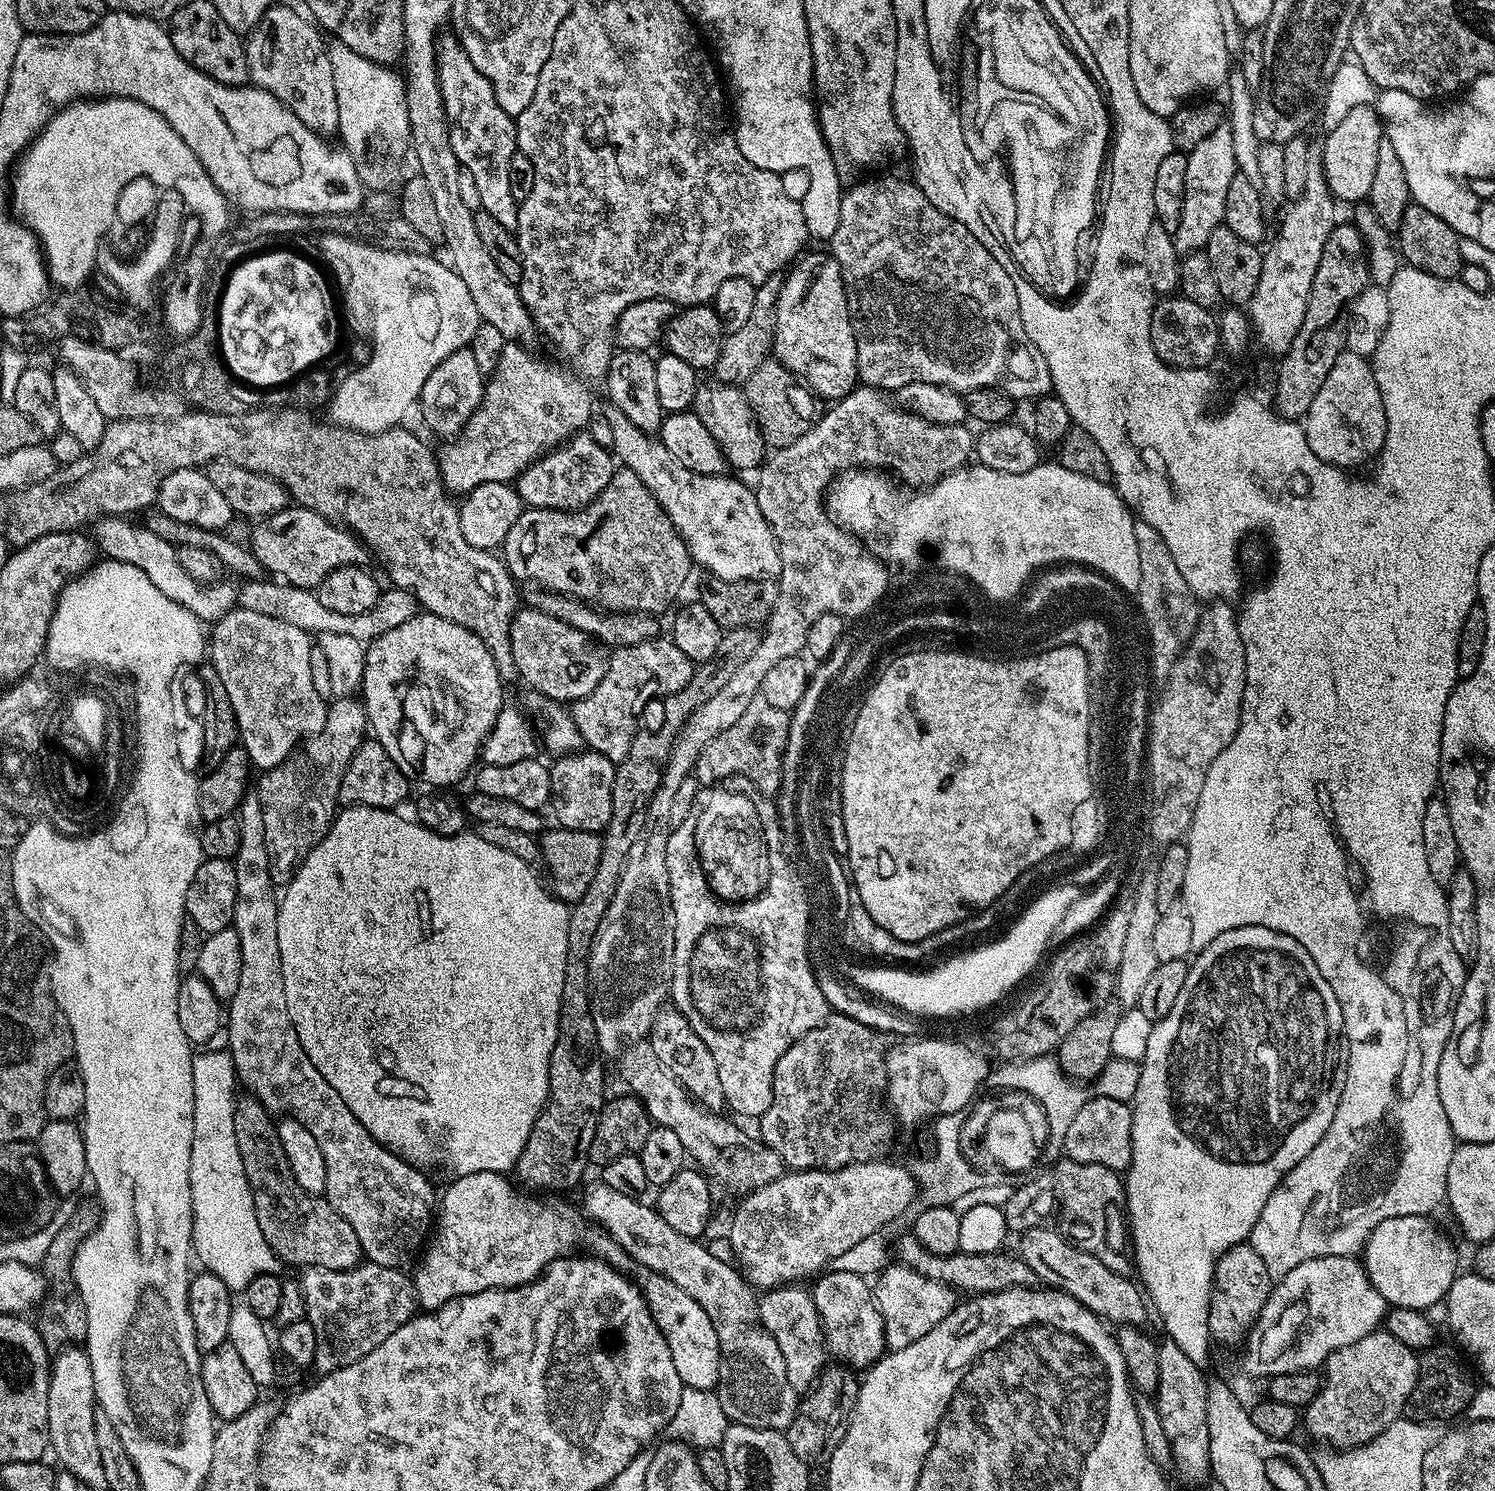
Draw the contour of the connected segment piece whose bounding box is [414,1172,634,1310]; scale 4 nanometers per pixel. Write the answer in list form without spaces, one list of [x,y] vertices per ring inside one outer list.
[[[499,1172],[466,1174],[455,1177],[451,1181],[453,1184],[442,1192],[438,1200],[434,1238],[427,1241],[422,1252],[424,1261],[416,1274],[414,1273],[416,1298],[421,1309],[439,1310],[443,1304],[459,1296],[473,1296],[495,1288],[517,1288],[529,1284],[544,1275],[555,1260],[573,1255],[584,1248],[588,1248],[584,1250],[591,1255],[619,1268],[621,1272],[631,1273],[630,1270],[634,1267],[632,1257],[607,1232],[589,1223],[577,1205],[575,1208],[574,1205],[567,1204],[564,1198],[535,1198],[530,1194],[522,1196],[516,1192],[517,1185],[508,1179],[507,1175]]]

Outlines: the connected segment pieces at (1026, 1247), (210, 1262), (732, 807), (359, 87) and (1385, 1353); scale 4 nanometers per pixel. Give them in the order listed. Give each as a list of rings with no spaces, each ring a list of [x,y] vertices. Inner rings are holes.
[[[1052,1226],[1035,1228],[1019,1237],[1021,1260],[1034,1270],[1037,1281],[1049,1289],[1062,1291],[1067,1296],[1073,1296],[1082,1306],[1099,1316],[1101,1320],[1112,1326],[1125,1324],[1143,1325],[1144,1319],[1150,1316],[1150,1308],[1146,1303],[1145,1293],[1135,1279],[1110,1270],[1110,1266],[1102,1266],[1094,1254],[1076,1247],[1063,1231]],[[1132,1279],[1132,1280],[1128,1280]],[[1145,1304],[1145,1305],[1144,1305]]]
[[[200,1050],[192,1057],[192,1073],[194,1074],[194,1142],[190,1146],[190,1198],[192,1199],[192,1251],[195,1259],[201,1260],[203,1267],[207,1271],[218,1274],[218,1278],[222,1278],[222,1282],[226,1282],[226,1286],[233,1294],[243,1293],[244,1288],[258,1278],[258,1274],[277,1274],[281,1271],[282,1265],[276,1259],[276,1255],[270,1250],[270,1246],[266,1242],[266,1238],[262,1238],[262,1230],[258,1230],[258,1218],[254,1214],[254,1198],[250,1194],[250,1182],[246,1178],[246,1170],[242,1166],[242,1158],[238,1150],[238,1142],[234,1134],[234,1110],[236,1109],[236,1101],[238,1099],[238,1081],[236,1078],[236,1067],[232,1065],[232,1053],[227,1050],[221,1052],[204,1052],[208,1050]]]
[[[722,789],[711,791],[714,793],[711,794],[700,816],[698,814],[694,822],[696,849],[699,852],[700,865],[709,888],[717,897],[726,902],[752,900],[763,893],[765,884],[769,881],[772,869],[772,850],[765,841],[765,825],[760,820],[760,814],[755,804],[744,794]]]
[[[339,42],[328,44],[328,57],[334,73],[334,94],[338,94],[339,135],[352,135],[356,140],[377,140],[381,150],[392,156],[407,153],[412,135],[403,75],[395,67],[375,64],[370,58],[362,58],[362,54],[354,54],[350,46]]]
[[[1377,1330],[1359,1338],[1356,1342],[1330,1354],[1322,1365],[1322,1383],[1320,1392],[1309,1402],[1302,1412],[1302,1428],[1321,1445],[1339,1448],[1357,1448],[1369,1444],[1378,1438],[1395,1420],[1405,1415],[1408,1399],[1414,1390],[1414,1382],[1418,1374],[1416,1365],[1418,1356],[1411,1348],[1407,1348],[1396,1337],[1385,1330]]]

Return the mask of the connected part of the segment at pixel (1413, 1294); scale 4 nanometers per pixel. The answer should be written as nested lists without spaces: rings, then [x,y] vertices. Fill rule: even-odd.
[[[1398,1215],[1380,1222],[1368,1236],[1362,1263],[1371,1284],[1387,1305],[1424,1311],[1445,1299],[1459,1273],[1458,1254],[1451,1240],[1428,1216]]]

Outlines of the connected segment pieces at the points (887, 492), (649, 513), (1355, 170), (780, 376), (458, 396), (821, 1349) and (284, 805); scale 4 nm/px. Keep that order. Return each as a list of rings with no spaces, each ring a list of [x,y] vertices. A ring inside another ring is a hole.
[[[976,462],[961,468],[960,475],[944,480],[936,491],[918,496],[898,492],[870,468],[852,466],[833,479],[826,493],[826,507],[829,516],[841,528],[858,538],[870,537],[866,539],[869,547],[874,548],[880,540],[882,548],[879,555],[887,556],[889,565],[893,566],[903,558],[907,558],[908,562],[923,559],[921,551],[931,543],[937,544],[940,563],[956,571],[967,572],[993,596],[1008,596],[1016,592],[1028,573],[1053,565],[1085,564],[1090,568],[1088,570],[1108,577],[1113,585],[1128,594],[1136,593],[1142,578],[1142,570],[1138,566],[1138,542],[1134,538],[1136,520],[1119,491],[1111,483],[1074,473],[1059,462],[1042,462],[1034,466],[1034,470],[1026,470],[1026,474],[1006,474],[1003,467],[988,468]]]
[[[623,466],[617,467],[616,473],[610,478],[610,482],[606,486],[606,490],[602,490],[602,494],[598,494],[598,498],[594,498],[584,508],[578,508],[574,512],[563,512],[562,510],[550,510],[549,508],[525,507],[521,511],[518,522],[514,522],[514,526],[510,526],[510,534],[506,534],[502,545],[502,559],[507,564],[508,572],[513,580],[517,582],[533,580],[534,583],[540,584],[536,586],[541,589],[549,592],[560,592],[564,596],[573,596],[576,600],[582,600],[584,603],[591,604],[606,612],[661,614],[660,612],[666,611],[668,607],[671,609],[677,603],[677,601],[675,602],[676,595],[683,590],[688,575],[694,571],[692,556],[688,552],[686,542],[680,537],[678,530],[672,525],[670,518],[654,498],[654,494],[650,494],[650,490],[646,490],[646,486],[642,482],[642,478],[638,478],[638,474],[634,474],[629,468]]]
[[[1371,104],[1354,106],[1338,126],[1327,133],[1324,140],[1324,177],[1337,201],[1367,201],[1370,185],[1374,182],[1374,169],[1378,166],[1378,142],[1382,138],[1380,116]]]
[[[775,358],[764,360],[762,366],[758,366],[758,370],[754,370],[754,374],[750,374],[748,381],[742,385],[742,391],[762,430],[765,445],[773,449],[785,448],[790,442],[802,438],[802,434],[806,434],[816,424],[817,397],[808,389],[807,384]]]
[[[471,347],[450,354],[434,368],[420,391],[422,414],[431,430],[444,440],[453,439],[464,431],[464,426],[484,397],[486,374],[480,371]]]
[[[804,1286],[769,1288],[759,1297],[760,1324],[774,1338],[786,1362],[786,1376],[794,1390],[807,1393],[826,1367],[824,1325],[812,1301],[811,1291]]]
[[[333,699],[328,704],[326,726],[322,726],[320,733],[308,737],[303,747],[277,768],[267,769],[261,775],[264,777],[260,785],[255,785],[254,791],[262,802],[262,822],[266,822],[266,850],[273,885],[287,885],[312,847],[328,833],[338,811],[342,774],[346,766],[350,766],[350,758],[354,758],[358,746],[364,743],[369,728],[368,713],[359,699]]]

